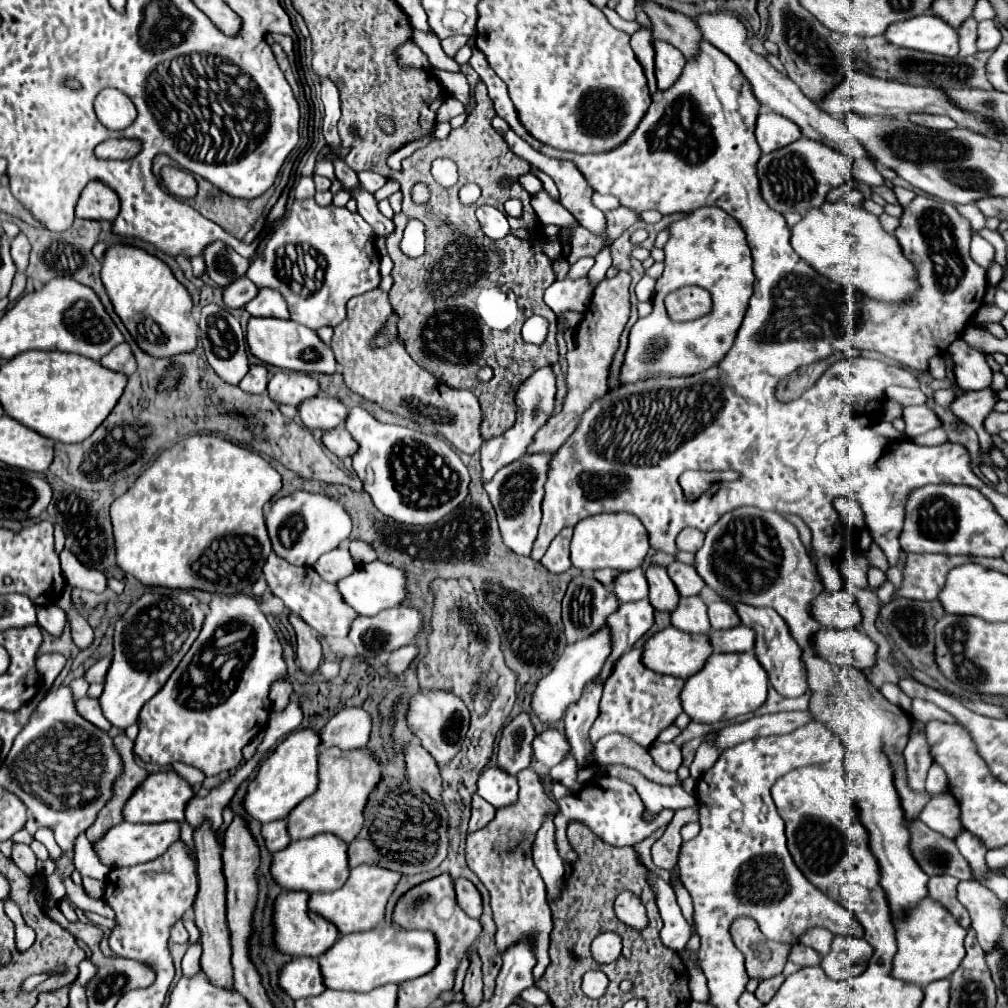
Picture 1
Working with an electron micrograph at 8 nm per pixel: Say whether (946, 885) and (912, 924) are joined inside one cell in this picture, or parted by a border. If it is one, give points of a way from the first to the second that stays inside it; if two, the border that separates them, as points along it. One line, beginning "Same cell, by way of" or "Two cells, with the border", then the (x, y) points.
Two cells, with the border (927, 897), (944, 906), (958, 921), (958, 924), (967, 931)

